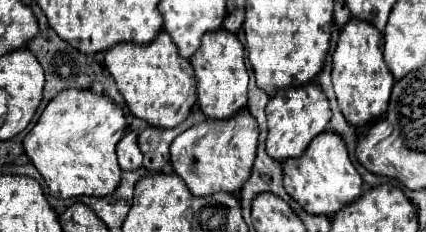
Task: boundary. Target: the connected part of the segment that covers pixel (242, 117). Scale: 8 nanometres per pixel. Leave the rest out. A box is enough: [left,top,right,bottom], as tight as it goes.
[170,109,258,197]

